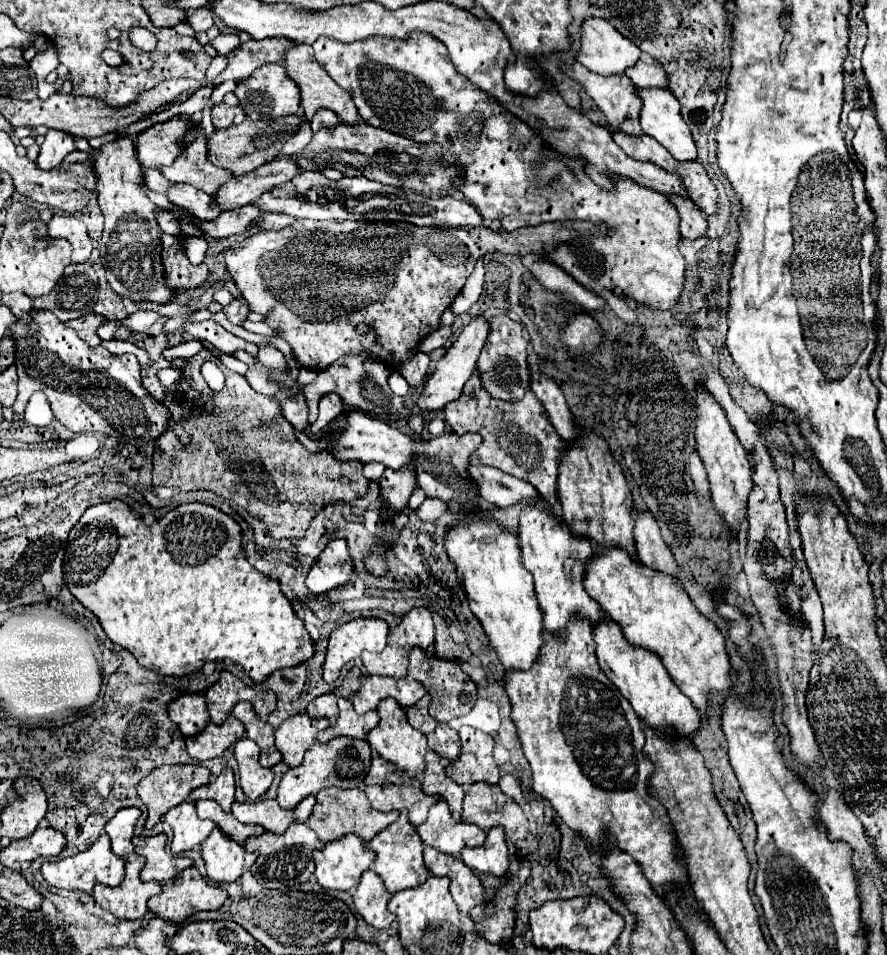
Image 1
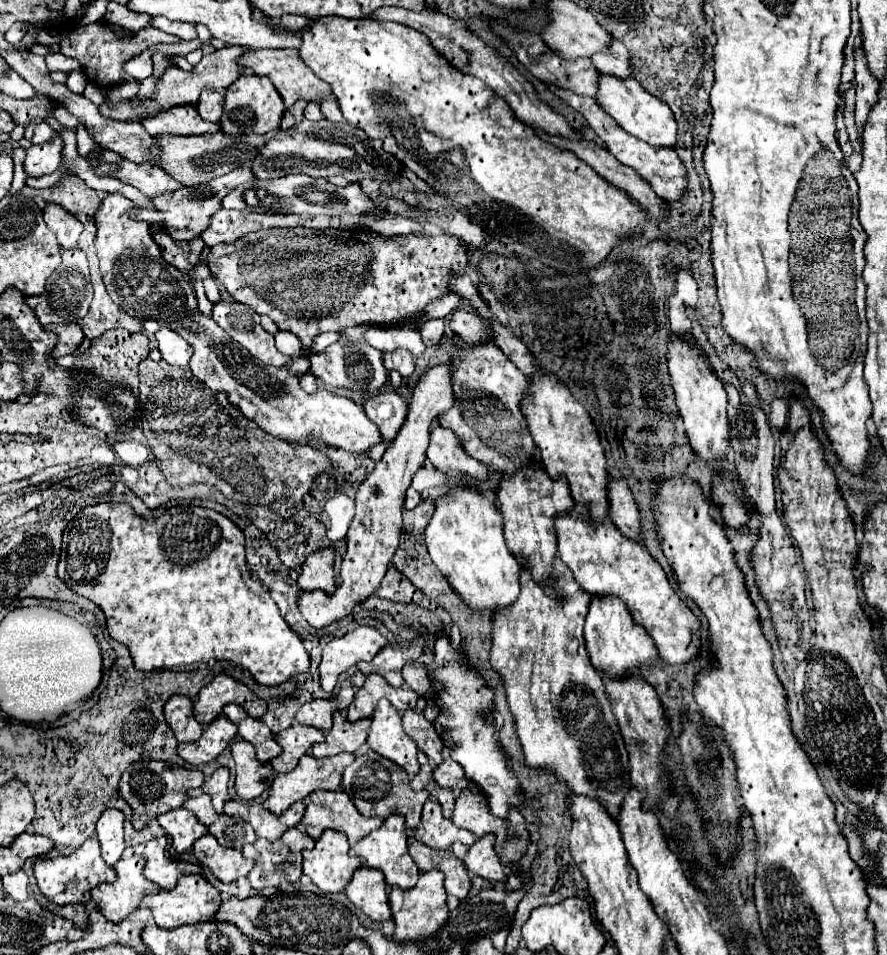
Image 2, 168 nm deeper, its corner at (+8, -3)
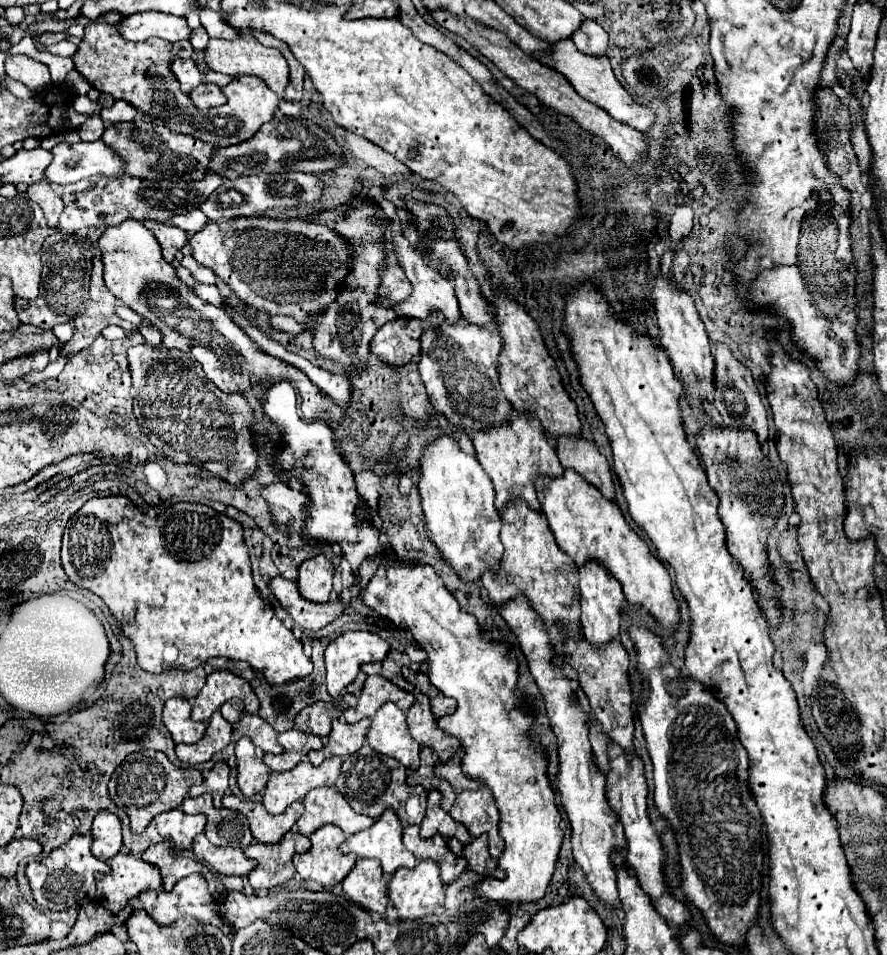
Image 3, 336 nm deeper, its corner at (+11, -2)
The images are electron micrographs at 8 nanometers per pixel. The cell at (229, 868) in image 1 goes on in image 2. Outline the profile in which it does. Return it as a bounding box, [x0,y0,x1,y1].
[193,834,253,884]

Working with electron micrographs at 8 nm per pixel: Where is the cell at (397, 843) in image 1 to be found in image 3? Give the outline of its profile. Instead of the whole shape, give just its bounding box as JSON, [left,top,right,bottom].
[350,809,416,875]

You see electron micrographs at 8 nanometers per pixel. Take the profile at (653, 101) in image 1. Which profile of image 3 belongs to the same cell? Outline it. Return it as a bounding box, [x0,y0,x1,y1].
[548,41,656,133]

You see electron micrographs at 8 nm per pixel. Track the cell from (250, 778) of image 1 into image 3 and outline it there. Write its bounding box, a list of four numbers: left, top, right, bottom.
[234,737,270,797]

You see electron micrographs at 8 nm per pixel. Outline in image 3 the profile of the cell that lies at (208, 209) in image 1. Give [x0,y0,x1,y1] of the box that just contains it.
[46,139,124,185]

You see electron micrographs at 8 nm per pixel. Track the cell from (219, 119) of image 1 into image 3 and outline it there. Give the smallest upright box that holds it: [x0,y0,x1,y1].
[190,83,226,109]

